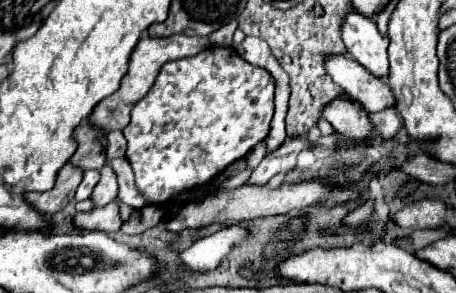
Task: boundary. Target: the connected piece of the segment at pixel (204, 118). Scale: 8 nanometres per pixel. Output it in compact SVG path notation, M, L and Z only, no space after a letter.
M208 47L194 57L170 61L162 67L156 83L132 109L132 119L122 131L128 141L126 159L136 175L138 193L148 205L166 205L182 191L214 181L230 163L248 155L256 143L264 141L274 115L274 77L244 61L230 47Z

